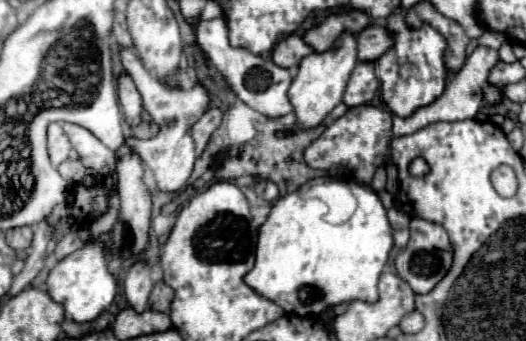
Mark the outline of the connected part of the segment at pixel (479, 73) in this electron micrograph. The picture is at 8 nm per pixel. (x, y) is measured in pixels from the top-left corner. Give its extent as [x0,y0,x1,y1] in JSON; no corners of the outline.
[392,46,502,138]

